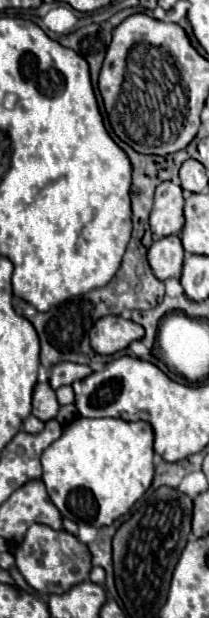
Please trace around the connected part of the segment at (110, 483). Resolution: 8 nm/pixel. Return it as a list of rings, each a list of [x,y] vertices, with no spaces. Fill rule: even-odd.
[[[118,418],[72,420],[64,426],[62,436],[42,454],[42,482],[52,504],[76,524],[112,526],[152,484],[152,440],[154,432],[146,422],[124,422]]]

